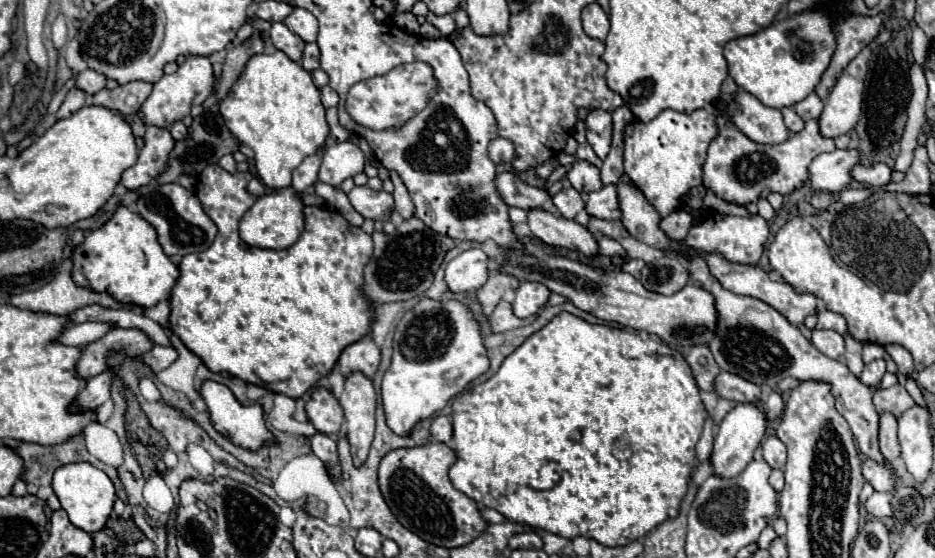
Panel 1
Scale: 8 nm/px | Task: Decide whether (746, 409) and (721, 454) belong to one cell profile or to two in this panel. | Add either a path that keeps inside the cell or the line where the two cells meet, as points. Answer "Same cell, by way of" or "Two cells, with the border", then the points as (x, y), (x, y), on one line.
Same cell, by way of (730, 447)

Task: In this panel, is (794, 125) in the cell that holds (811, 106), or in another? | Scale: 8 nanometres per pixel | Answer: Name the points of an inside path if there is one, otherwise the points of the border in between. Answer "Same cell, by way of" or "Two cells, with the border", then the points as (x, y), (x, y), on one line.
Two cells, with the border (793, 107), (796, 110), (796, 113), (798, 113), (798, 115), (800, 115), (800, 117), (802, 117), (802, 119), (804, 119), (804, 121), (806, 122)

